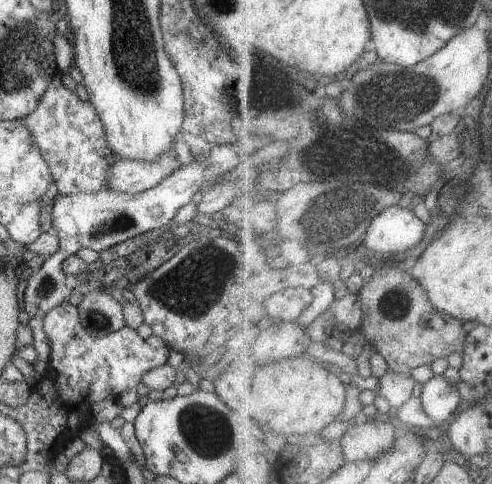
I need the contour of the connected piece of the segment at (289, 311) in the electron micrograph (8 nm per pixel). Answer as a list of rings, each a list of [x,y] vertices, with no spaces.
[[[288,287],[267,302],[270,316],[280,320],[297,321],[306,308],[314,304],[314,292],[306,287]]]

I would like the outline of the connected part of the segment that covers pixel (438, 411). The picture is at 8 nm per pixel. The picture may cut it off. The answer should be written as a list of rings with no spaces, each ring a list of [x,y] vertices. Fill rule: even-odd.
[[[435,375],[424,384],[420,397],[425,412],[435,424],[441,424],[451,418],[462,404],[460,388],[444,375]]]

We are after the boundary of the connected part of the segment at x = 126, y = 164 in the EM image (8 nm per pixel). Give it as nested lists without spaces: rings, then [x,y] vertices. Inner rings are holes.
[[[173,150],[163,152],[153,161],[118,159],[109,168],[109,188],[119,193],[138,194],[158,186],[180,166]]]

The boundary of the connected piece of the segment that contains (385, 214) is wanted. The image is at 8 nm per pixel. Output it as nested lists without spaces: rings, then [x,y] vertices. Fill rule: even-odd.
[[[394,205],[383,210],[372,223],[372,226],[368,229],[365,244],[370,251],[377,252],[379,254],[389,255],[394,252],[404,252],[413,246],[416,246],[426,234],[426,222],[409,207],[402,207],[400,205]]]

